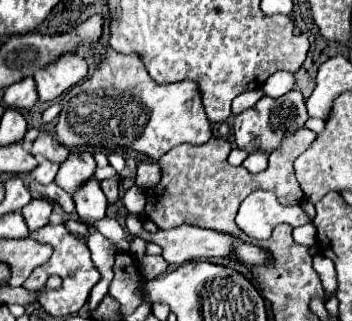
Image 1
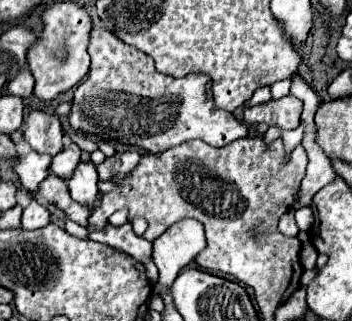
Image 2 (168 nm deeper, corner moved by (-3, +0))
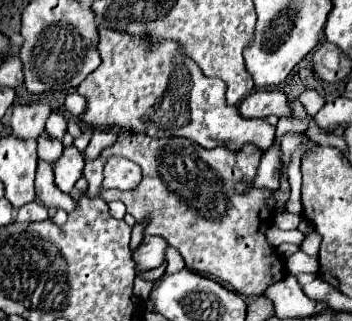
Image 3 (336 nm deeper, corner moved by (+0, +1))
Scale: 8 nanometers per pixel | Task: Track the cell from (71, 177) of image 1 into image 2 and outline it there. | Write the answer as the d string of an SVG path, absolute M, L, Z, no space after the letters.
M68 144L62 152L58 152L54 158L52 158L52 164L50 164L50 170L54 174L58 174L60 178L68 180L70 174L74 172L74 166L78 166L80 162L80 148L76 144Z

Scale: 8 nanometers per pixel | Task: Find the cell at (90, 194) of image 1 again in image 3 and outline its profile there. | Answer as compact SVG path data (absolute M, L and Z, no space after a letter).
M65 147L61 161L55 163L55 183L63 193L71 193L75 189L75 183L83 177L85 157L75 147Z

